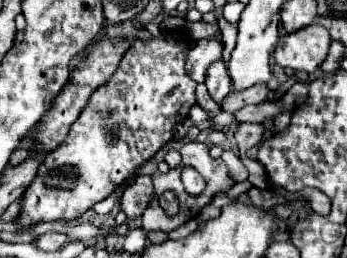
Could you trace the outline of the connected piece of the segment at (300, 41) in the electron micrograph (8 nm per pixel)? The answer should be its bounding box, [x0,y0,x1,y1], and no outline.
[275,22,331,72]

